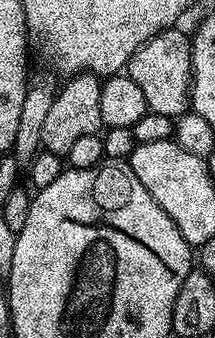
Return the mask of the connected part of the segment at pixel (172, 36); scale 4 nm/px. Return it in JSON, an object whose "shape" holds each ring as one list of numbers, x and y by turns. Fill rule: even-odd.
{"shape":[[180,26,159,32,134,50,126,75,134,78,135,84,142,89,149,112,175,118,189,111,192,94,192,41,189,33,184,33]]}

